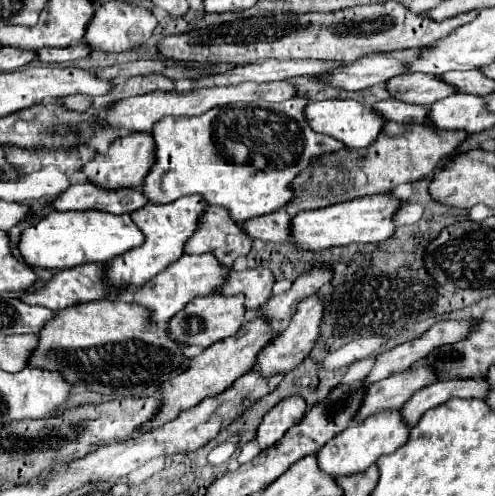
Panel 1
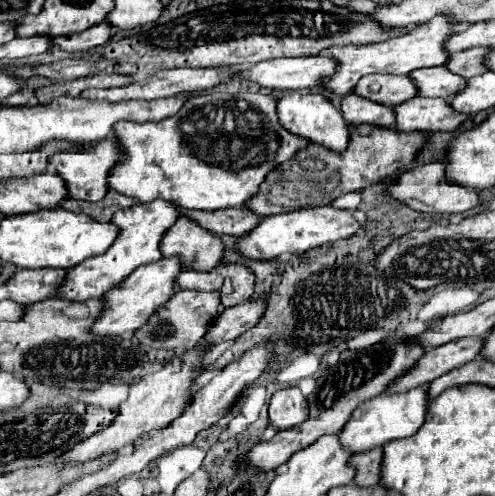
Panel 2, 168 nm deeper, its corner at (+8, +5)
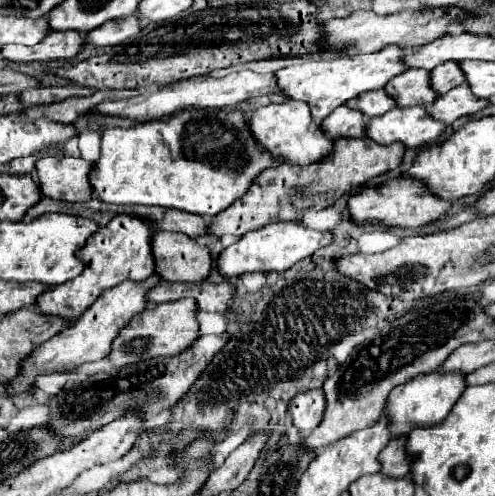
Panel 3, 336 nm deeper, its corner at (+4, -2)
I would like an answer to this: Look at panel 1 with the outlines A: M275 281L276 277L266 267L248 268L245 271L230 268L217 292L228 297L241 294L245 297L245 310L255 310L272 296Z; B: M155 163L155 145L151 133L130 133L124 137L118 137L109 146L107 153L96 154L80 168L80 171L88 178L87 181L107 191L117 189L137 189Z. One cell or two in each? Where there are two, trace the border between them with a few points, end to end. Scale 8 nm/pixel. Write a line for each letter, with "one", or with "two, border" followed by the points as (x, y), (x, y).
A: one
B: one

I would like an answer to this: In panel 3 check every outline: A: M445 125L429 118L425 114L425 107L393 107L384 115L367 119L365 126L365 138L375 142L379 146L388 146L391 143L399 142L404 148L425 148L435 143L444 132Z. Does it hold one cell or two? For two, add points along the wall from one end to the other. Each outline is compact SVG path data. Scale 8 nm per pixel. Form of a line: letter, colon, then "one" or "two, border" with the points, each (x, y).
A: one

